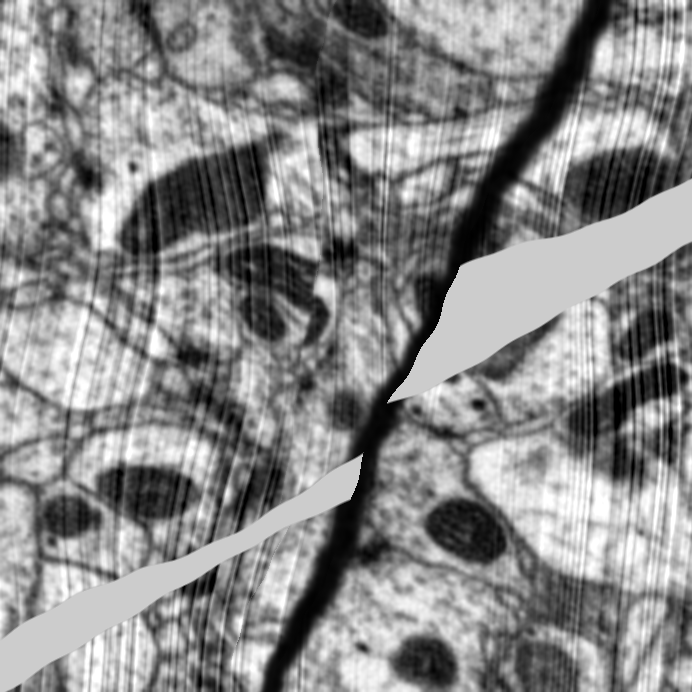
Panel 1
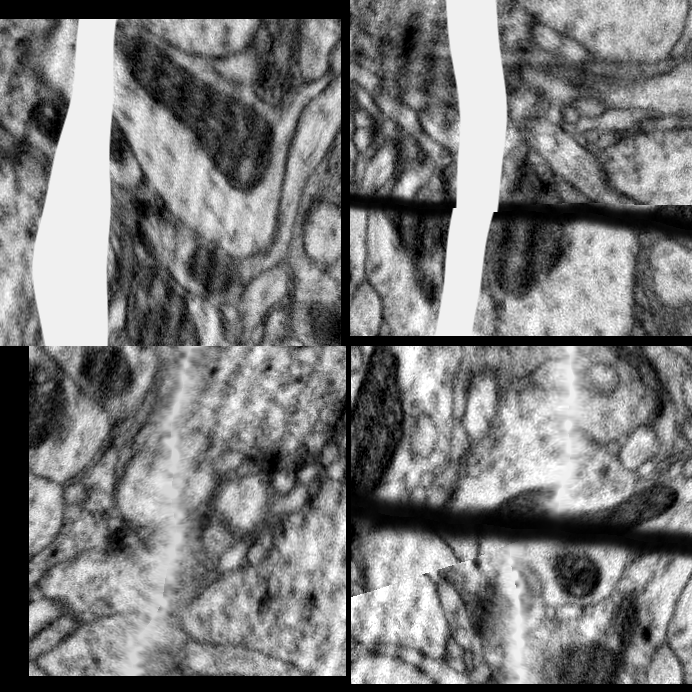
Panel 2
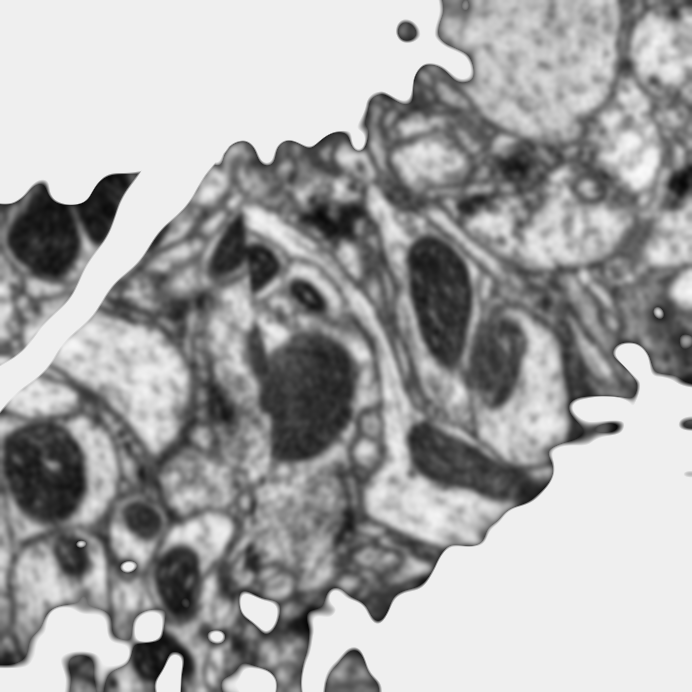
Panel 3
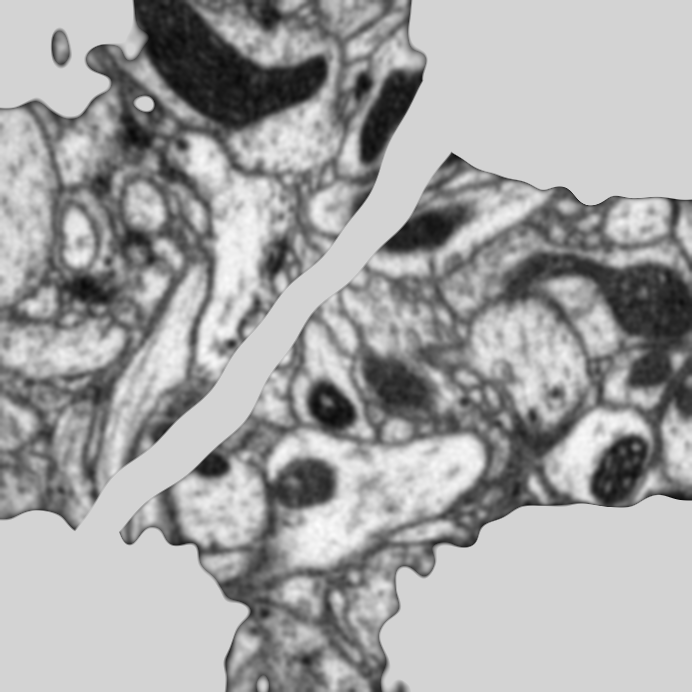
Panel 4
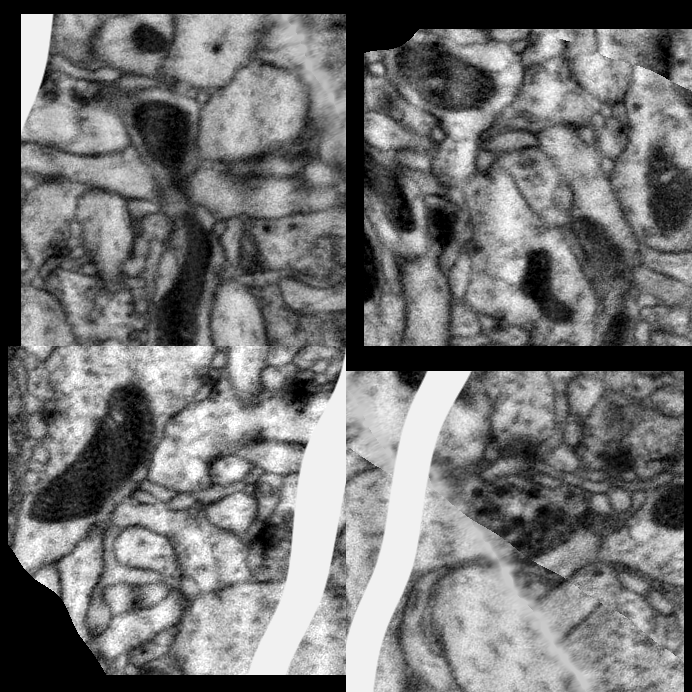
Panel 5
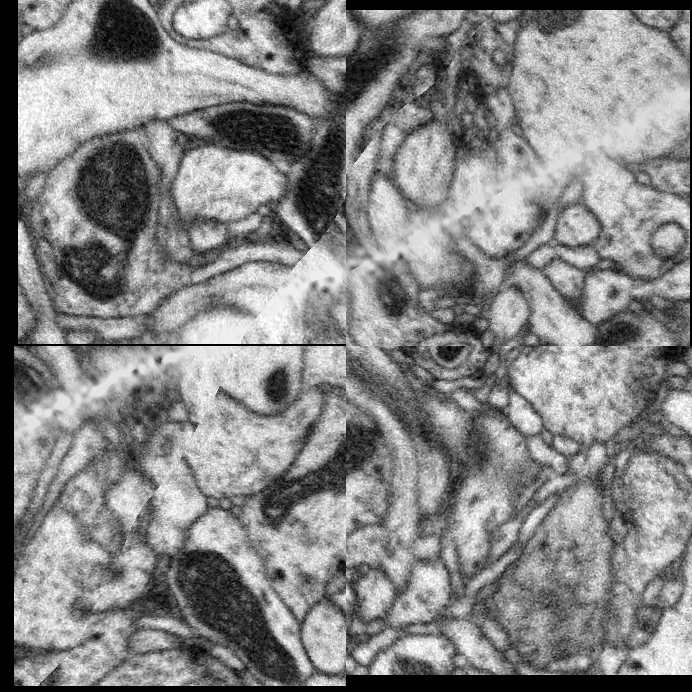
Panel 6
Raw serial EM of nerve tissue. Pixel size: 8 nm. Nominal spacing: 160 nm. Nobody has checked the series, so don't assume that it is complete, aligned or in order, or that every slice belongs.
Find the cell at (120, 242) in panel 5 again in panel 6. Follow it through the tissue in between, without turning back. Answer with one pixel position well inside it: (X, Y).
(422, 169)

